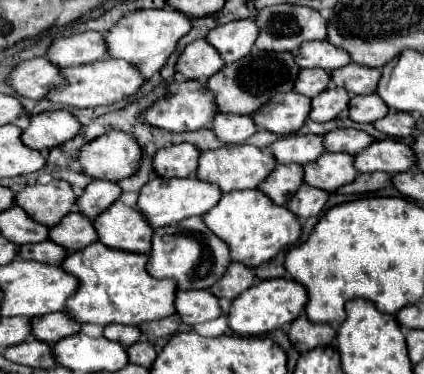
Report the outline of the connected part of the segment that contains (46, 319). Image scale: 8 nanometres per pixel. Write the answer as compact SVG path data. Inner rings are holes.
M53 312L53 314L37 316L35 320L31 320L31 336L47 344L55 344L61 338L77 334L79 330L81 330L79 324L73 322L69 316L65 316L63 312Z

